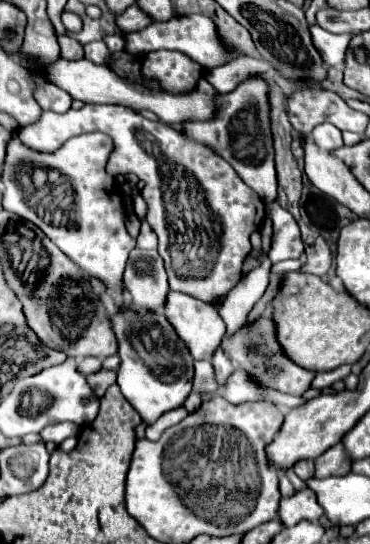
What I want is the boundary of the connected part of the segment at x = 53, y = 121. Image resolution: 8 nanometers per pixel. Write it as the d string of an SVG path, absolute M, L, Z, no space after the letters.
M85 104L81 110L71 110L65 114L43 112L39 122L17 130L17 134L29 148L35 148L39 152L53 152L61 148L69 138L95 130L107 132L115 140L115 152L111 154L111 162L107 162L107 172L111 172L113 176L135 174L139 180L145 182L141 190L143 200L147 202L145 220L151 224L159 238L157 250L159 256L165 260L171 290L189 294L207 304L227 296L227 292L241 280L243 260L251 252L249 236L259 228L261 220L265 218L263 200L259 200L259 196L251 188L247 188L247 184L243 184L231 164L227 164L227 160L223 160L209 146L187 138L183 132L167 124L151 122L139 112L125 106Z

